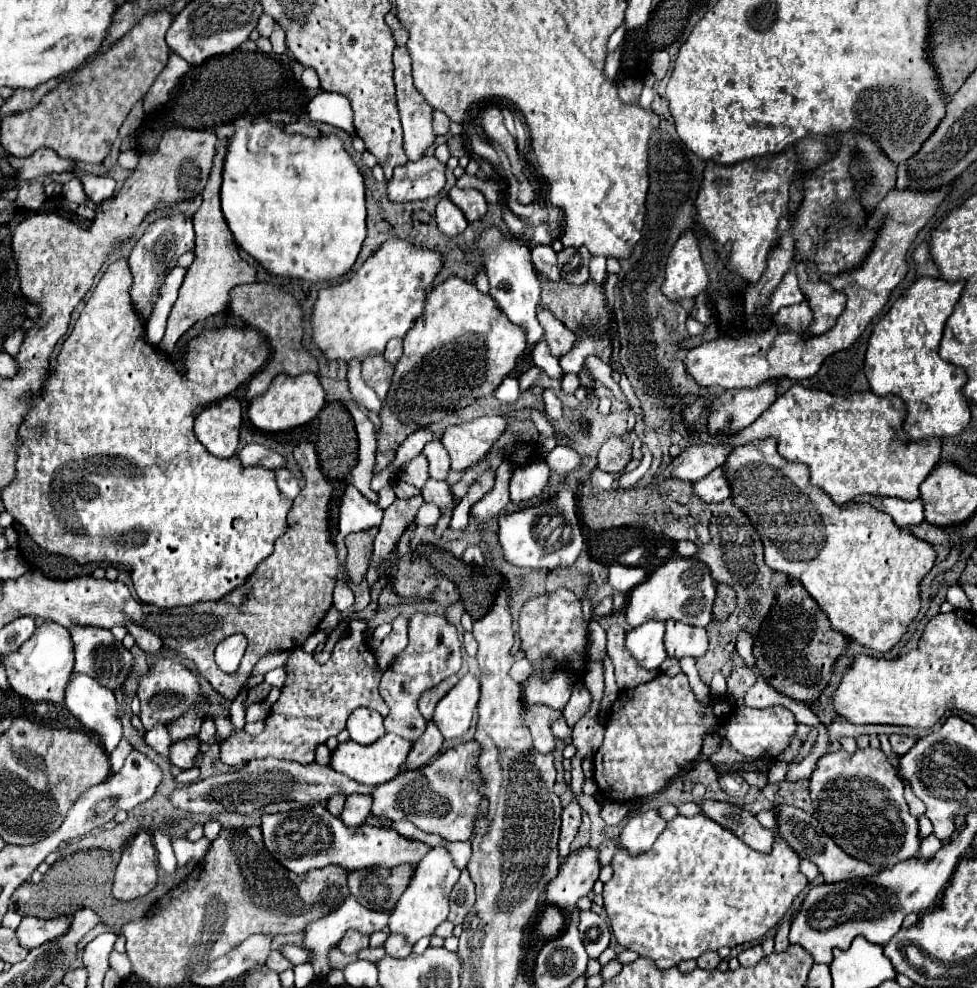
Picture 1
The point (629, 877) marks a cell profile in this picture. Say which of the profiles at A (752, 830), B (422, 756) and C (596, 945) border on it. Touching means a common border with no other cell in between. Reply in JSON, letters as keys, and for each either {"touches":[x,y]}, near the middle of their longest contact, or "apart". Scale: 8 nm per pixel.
{"A":{"touches":[738,836]},"B":"apart","C":{"touches":[609,925]}}

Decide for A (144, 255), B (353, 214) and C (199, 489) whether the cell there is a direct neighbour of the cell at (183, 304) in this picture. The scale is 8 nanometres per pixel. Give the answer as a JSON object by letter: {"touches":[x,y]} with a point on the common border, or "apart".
{"A":{"touches":[194,234]},"B":{"touches":[219,195]},"C":{"touches":[233,288]}}

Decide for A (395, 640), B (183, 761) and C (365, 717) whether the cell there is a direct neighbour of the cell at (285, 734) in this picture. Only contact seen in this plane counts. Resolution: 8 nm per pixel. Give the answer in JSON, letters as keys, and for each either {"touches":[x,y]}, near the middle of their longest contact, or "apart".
{"A":{"touches":[378,661]},"B":"apart","C":{"touches":[365,707]}}

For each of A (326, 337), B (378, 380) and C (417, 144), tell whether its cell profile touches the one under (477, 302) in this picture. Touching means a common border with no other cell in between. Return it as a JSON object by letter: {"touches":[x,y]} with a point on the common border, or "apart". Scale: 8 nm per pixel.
{"A":{"touches":[422,315]},"B":{"touches":[390,383]},"C":"apart"}

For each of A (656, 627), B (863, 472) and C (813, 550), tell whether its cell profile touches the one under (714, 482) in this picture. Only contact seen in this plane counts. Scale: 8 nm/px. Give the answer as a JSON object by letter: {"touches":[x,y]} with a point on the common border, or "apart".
{"A":"apart","B":{"touches":[707,474]},"C":{"touches":[728,480]}}

